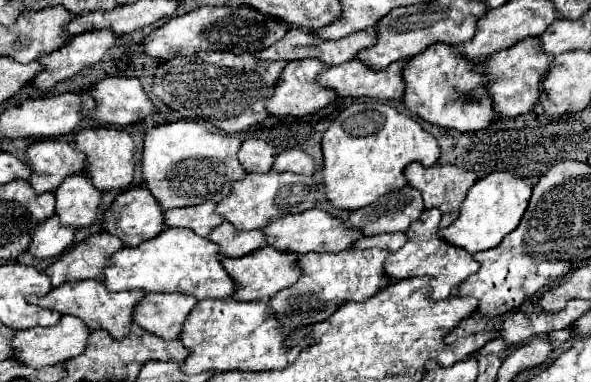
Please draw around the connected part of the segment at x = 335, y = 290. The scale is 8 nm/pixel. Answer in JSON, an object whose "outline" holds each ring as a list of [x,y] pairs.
{"outline":[[[354,247],[344,249],[340,253],[306,253],[298,257],[298,263],[302,267],[300,279],[280,291],[280,295],[274,295],[270,299],[272,311],[284,319],[284,327],[288,331],[306,327],[318,321],[328,319],[340,305],[348,301],[364,301],[376,295],[384,283],[388,283],[388,275],[384,269],[384,263],[388,259],[390,251],[386,249],[364,249],[358,251]]]}

